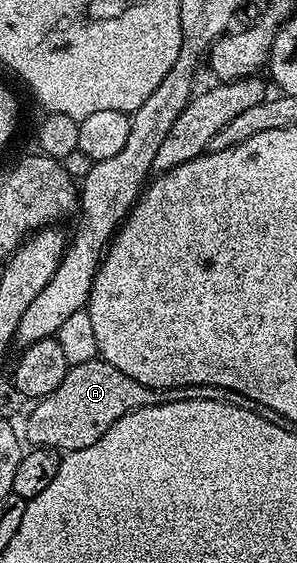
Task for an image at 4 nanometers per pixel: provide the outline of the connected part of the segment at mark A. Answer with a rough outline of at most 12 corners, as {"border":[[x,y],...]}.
{"border":[[96,359],[34,404],[30,446],[91,447],[111,423],[167,401],[246,404],[210,385],[152,389]]}

